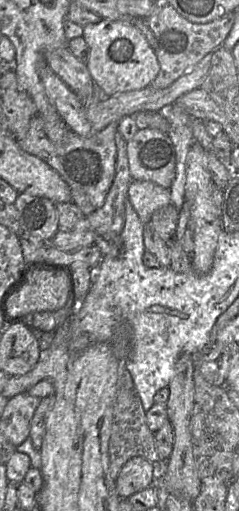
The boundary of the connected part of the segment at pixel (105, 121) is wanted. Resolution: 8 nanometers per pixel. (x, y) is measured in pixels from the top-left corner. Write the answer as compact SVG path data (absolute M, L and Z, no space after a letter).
M211 53L207 54L198 64L167 88L155 89L147 87L141 90L118 93L100 102L84 103L87 119L93 127L91 136L82 137L70 130L61 141L53 142L45 133L42 118L36 115L30 121L26 137L17 141L17 144L25 152L47 163L62 177L70 189L82 191L88 196L96 209L100 208L105 202L115 177L115 135L119 133L118 125L120 120L125 116L131 116L140 111L165 112L180 96L198 89L210 70L211 56Z

